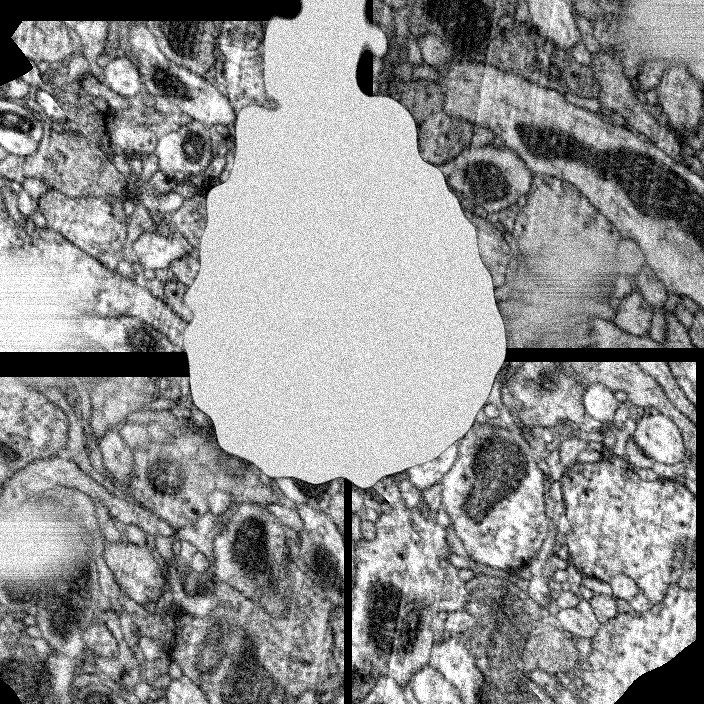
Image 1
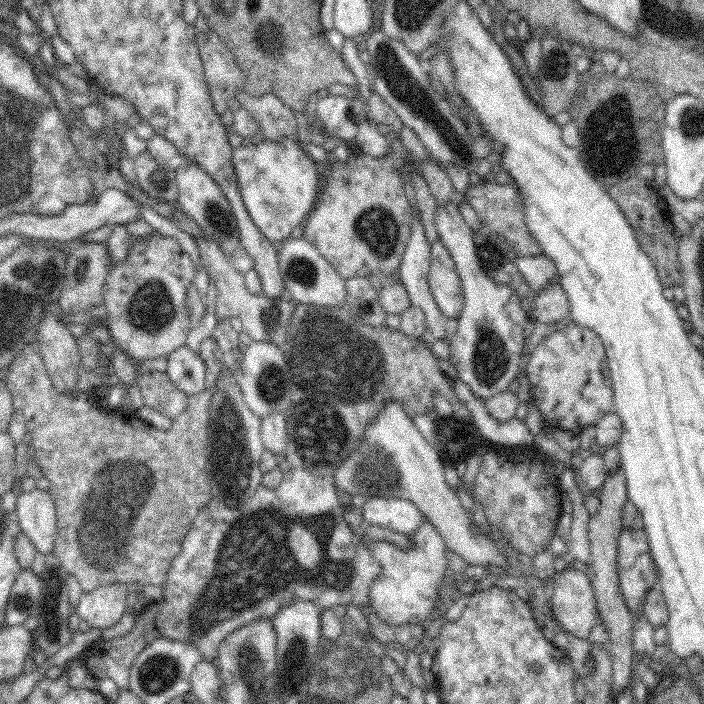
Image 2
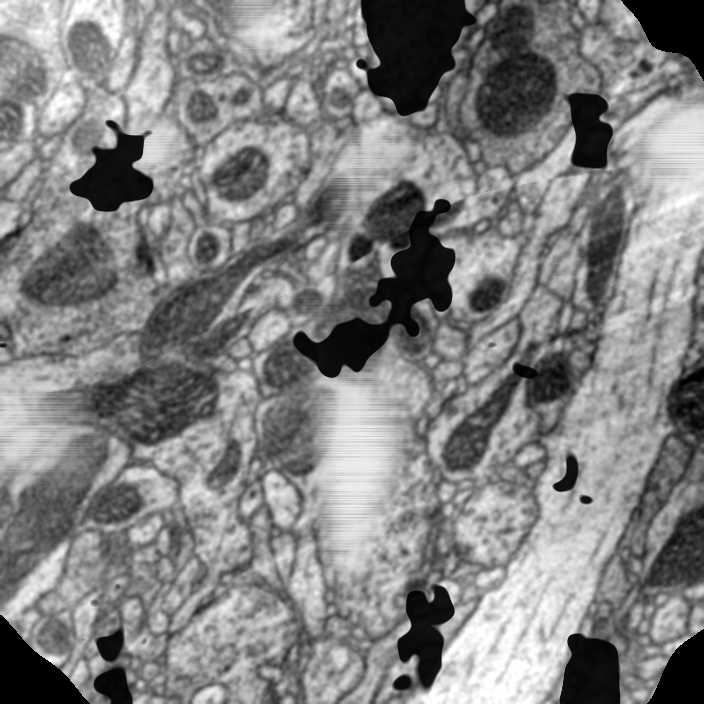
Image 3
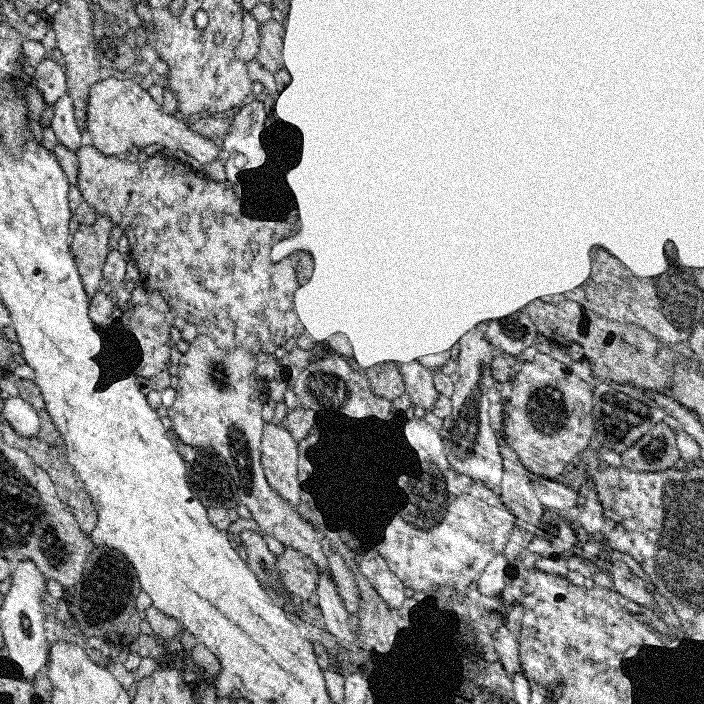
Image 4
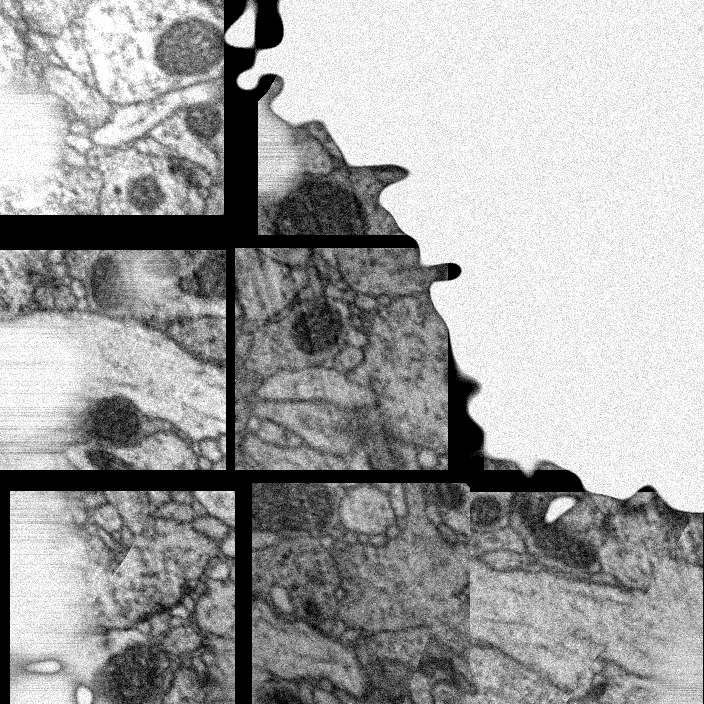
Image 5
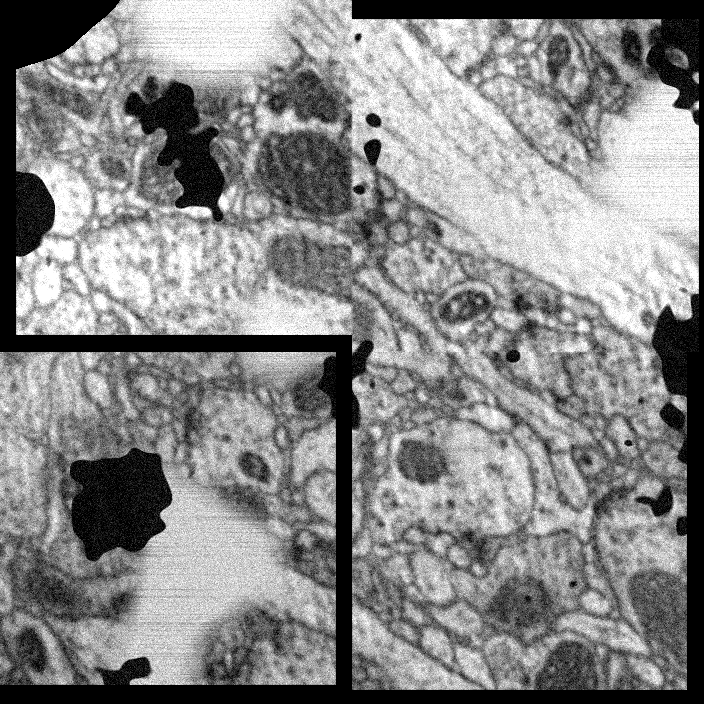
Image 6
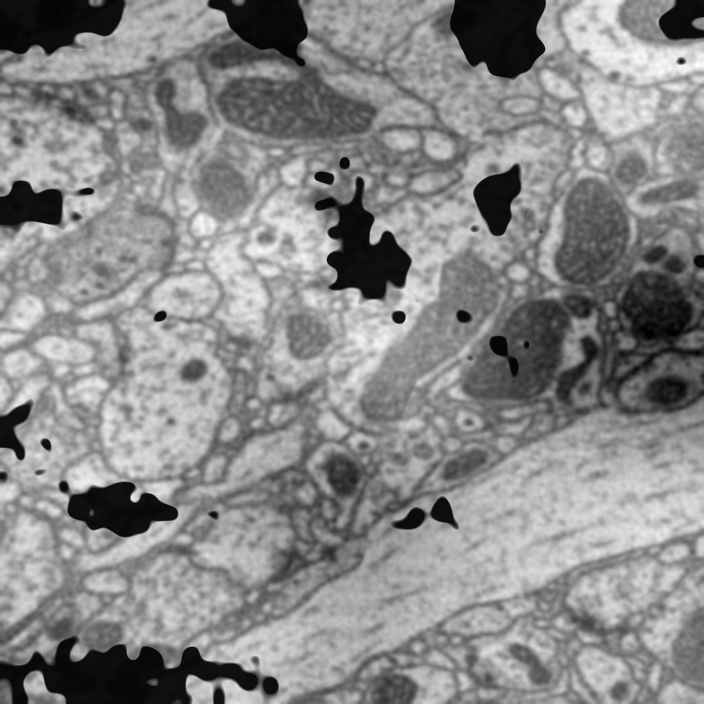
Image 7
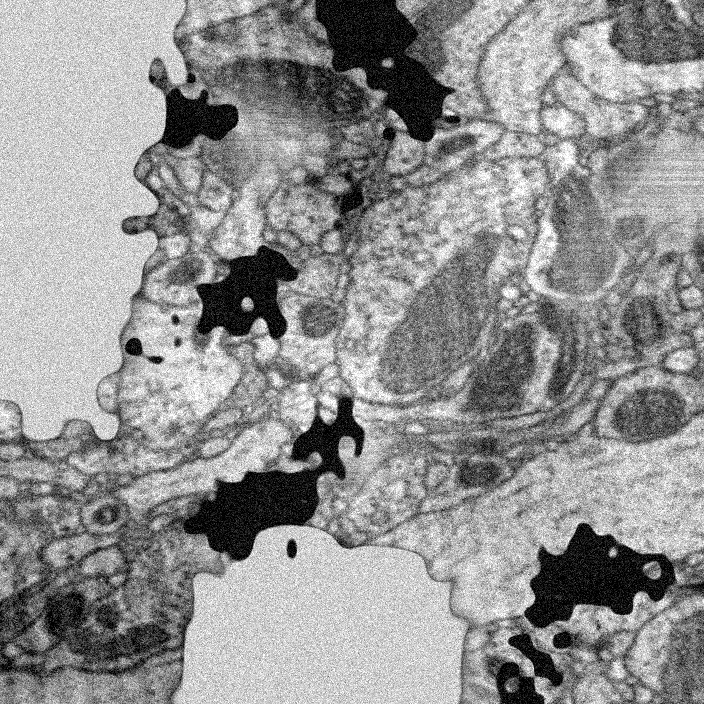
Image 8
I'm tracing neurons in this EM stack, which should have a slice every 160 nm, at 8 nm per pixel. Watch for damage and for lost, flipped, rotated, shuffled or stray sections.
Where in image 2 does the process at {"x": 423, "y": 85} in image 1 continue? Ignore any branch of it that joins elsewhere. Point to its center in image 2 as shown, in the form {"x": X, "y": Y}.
{"x": 498, "y": 207}

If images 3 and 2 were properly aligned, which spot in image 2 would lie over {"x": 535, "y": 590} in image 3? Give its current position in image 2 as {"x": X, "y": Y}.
{"x": 644, "y": 390}

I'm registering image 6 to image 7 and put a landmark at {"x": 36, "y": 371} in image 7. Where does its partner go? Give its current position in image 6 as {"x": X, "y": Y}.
{"x": 476, "y": 610}

